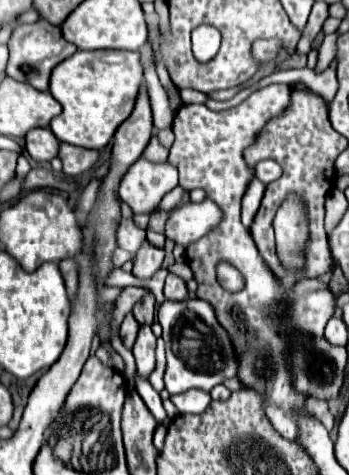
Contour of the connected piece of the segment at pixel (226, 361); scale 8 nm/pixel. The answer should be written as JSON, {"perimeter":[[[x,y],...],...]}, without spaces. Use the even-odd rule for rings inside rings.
{"perimeter":[[[184,300],[184,302],[164,302],[158,308],[158,322],[162,326],[162,338],[166,342],[166,374],[164,374],[164,384],[170,394],[180,394],[190,388],[200,388],[210,392],[216,384],[222,384],[224,378],[234,378],[236,376],[236,356],[232,352],[232,342],[228,340],[228,332],[220,328],[214,310],[208,302],[204,300]]]}

